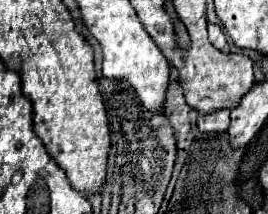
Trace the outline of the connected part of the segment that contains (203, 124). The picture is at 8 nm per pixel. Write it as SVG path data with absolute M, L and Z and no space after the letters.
M218 110L212 114L200 114L198 116L198 130L208 132L208 134L220 134L226 132L230 124L230 112L228 110Z

